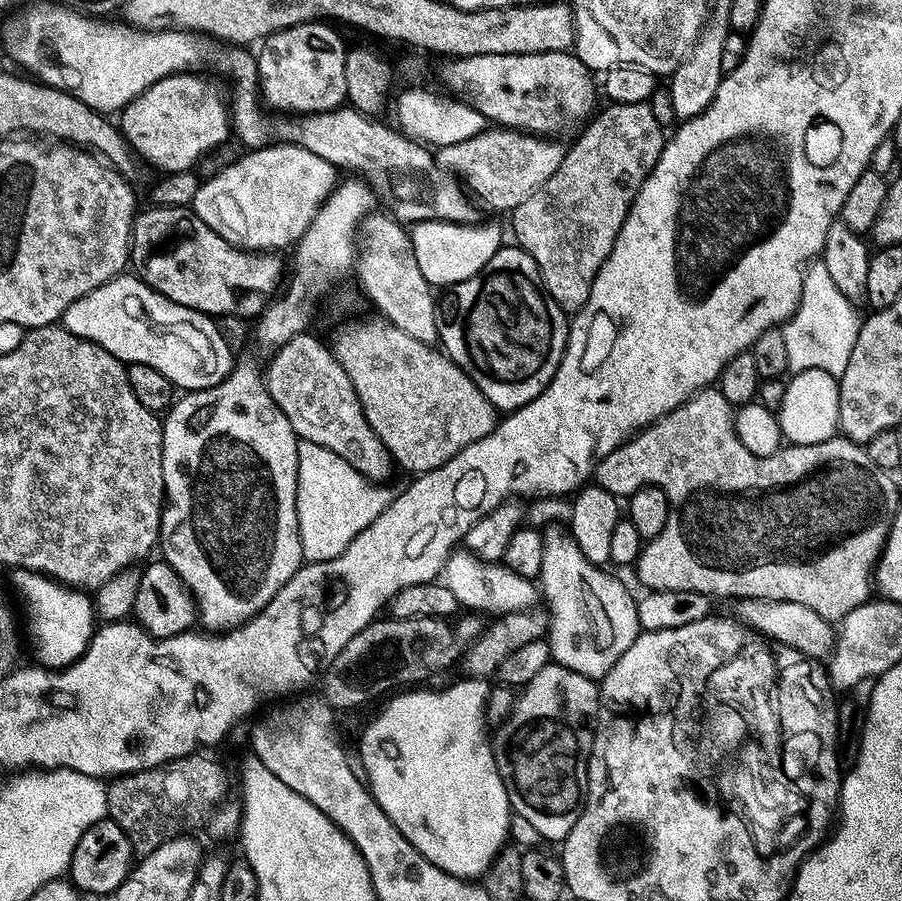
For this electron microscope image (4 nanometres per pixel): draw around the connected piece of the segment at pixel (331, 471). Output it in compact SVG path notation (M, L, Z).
M300 440L296 446L298 470L296 471L296 509L300 541L304 560L333 560L342 554L386 510L390 499L383 487L365 479L349 462L344 461L324 446Z

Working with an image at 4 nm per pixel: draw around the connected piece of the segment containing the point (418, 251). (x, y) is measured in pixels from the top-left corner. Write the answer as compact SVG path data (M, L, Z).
M433 218L417 221L410 233L418 268L426 281L436 288L455 286L458 282L473 277L484 268L498 247L496 242L492 242L489 230L478 227L478 224L456 224Z

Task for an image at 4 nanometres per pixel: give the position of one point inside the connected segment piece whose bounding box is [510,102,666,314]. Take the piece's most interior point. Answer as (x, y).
(569, 225)

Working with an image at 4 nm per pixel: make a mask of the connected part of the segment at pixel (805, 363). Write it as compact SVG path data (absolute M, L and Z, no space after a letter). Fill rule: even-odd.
M812 262L804 272L800 305L794 315L783 325L786 338L786 358L793 373L806 370L822 370L839 378L850 362L850 350L860 333L862 316L859 316L857 305L834 286L830 270L823 262Z

